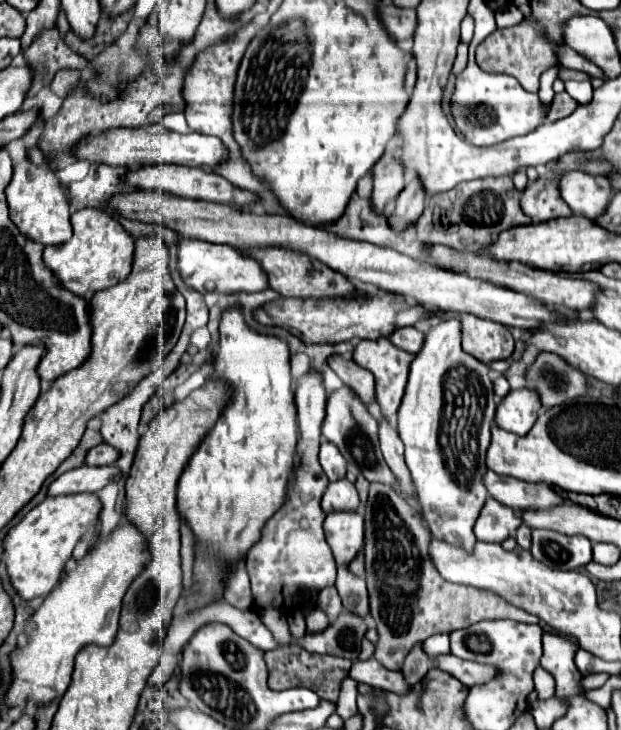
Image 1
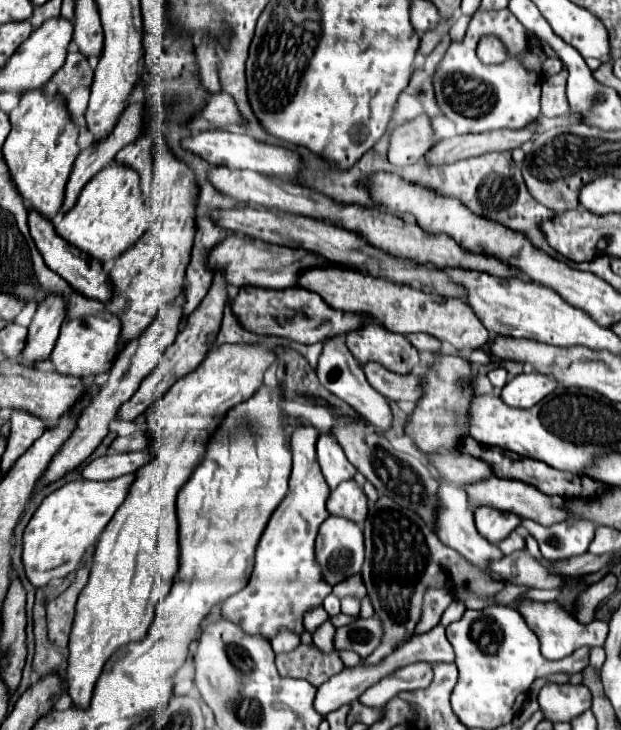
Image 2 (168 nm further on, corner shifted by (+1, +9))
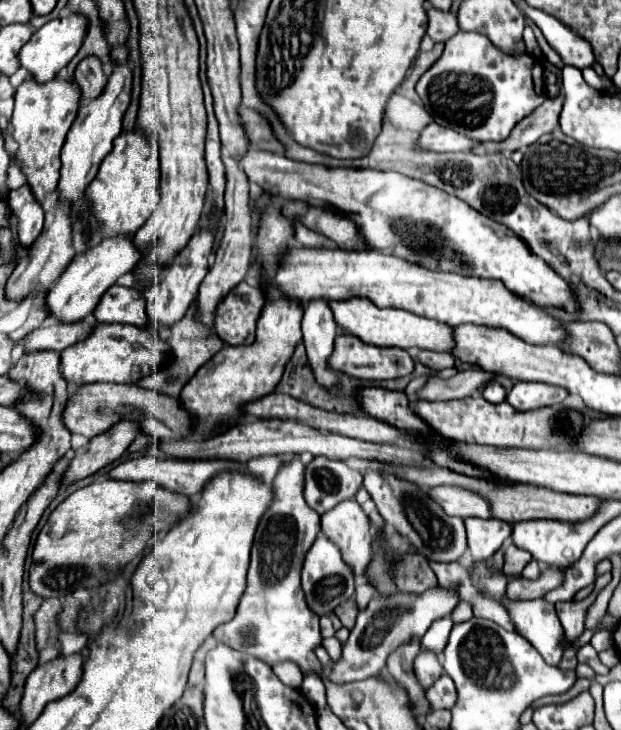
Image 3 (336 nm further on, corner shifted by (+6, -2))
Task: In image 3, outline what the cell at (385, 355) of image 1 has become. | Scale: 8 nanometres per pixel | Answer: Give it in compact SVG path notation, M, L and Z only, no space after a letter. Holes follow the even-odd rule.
M346 334L346 336L336 336L334 342L334 352L328 358L328 364L344 374L350 374L360 380L390 380L390 378L400 378L408 376L414 370L414 360L406 350L400 348L380 348L372 344L364 344L358 336Z

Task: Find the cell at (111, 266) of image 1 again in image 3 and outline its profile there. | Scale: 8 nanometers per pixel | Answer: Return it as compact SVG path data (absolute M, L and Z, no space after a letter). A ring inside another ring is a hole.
M122 130L114 140L112 152L102 160L96 180L88 186L92 200L92 220L100 220L96 232L88 232L88 240L102 240L114 234L134 234L146 224L160 200L160 152L158 142L138 130Z

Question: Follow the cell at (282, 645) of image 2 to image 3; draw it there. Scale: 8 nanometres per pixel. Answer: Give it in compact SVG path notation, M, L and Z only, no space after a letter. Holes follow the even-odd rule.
M280 662L280 664L276 664L272 670L276 672L276 676L278 676L284 684L288 684L290 688L298 688L298 690L300 690L300 686L302 686L302 672L300 672L292 662Z

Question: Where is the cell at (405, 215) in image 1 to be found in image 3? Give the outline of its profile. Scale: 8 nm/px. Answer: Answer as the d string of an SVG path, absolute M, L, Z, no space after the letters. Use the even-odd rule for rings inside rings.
M556 96L556 98L548 98L540 108L536 108L536 112L532 112L532 116L526 116L512 132L512 136L504 142L482 142L478 144L472 152L474 154L488 154L488 152L502 152L502 150L522 150L530 144L534 144L540 136L548 134L554 130L554 126L558 126L558 116L564 104L564 96Z

